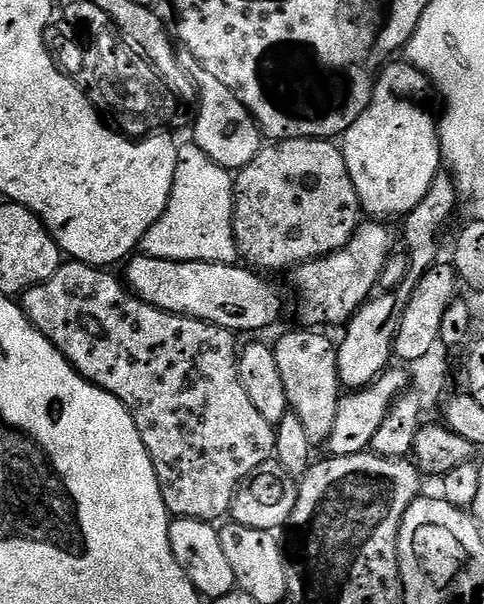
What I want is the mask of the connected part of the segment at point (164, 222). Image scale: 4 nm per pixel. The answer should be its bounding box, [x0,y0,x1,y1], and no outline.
[141,142,239,264]

